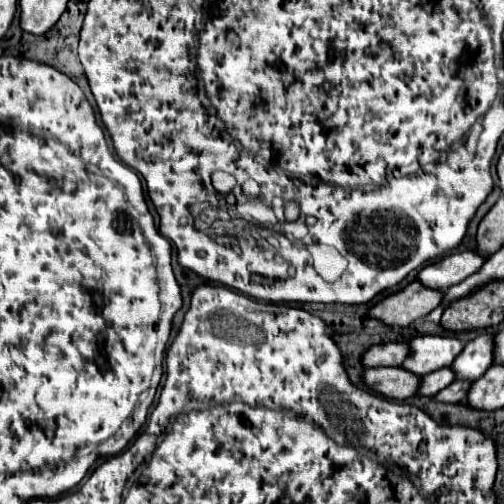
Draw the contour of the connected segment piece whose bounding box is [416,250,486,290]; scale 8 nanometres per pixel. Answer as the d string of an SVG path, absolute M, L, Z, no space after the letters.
M474 250L468 252L460 252L460 254L450 254L438 262L432 262L428 266L424 266L418 274L416 280L420 284L424 284L426 288L436 288L436 290L444 290L452 284L458 284L460 280L468 278L470 274L474 274L486 260L482 256L478 256Z

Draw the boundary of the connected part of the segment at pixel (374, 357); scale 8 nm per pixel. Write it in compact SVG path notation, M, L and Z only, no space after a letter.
M390 342L370 346L362 356L364 368L378 368L378 366L400 366L402 360L408 356L408 344Z

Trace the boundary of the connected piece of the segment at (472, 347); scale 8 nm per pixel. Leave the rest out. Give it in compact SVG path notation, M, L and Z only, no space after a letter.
M482 334L470 340L460 356L450 364L456 380L476 380L492 366L492 334Z

